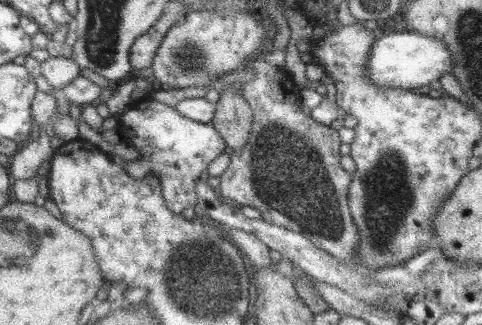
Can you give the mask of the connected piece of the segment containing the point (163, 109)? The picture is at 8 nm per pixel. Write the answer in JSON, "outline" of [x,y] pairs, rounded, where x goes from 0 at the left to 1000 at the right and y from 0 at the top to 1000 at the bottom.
{"outline":[[[315,308],[280,311],[266,335],[249,351],[249,382],[241,388],[251,446],[276,449],[286,465],[278,495],[261,495],[255,523],[280,554],[297,551],[307,529],[317,532],[330,557],[334,597],[344,640],[361,658],[371,658],[382,640],[398,637],[409,625],[402,603],[402,572],[415,532],[427,529],[432,505],[463,471],[469,446],[456,409],[438,382],[415,382],[378,357],[361,329]]]}

